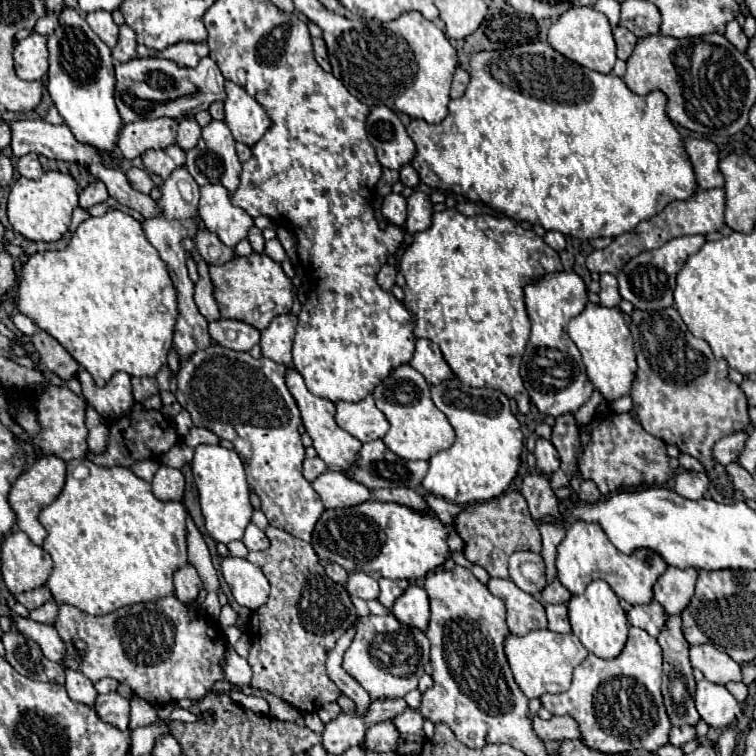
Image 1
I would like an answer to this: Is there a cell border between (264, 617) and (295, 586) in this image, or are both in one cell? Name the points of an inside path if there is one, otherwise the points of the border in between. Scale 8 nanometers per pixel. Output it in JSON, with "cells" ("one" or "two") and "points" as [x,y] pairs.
{"cells":"one","points":[[285,600]]}

